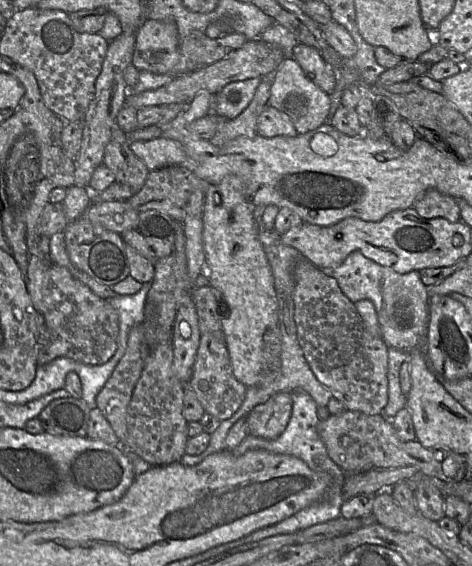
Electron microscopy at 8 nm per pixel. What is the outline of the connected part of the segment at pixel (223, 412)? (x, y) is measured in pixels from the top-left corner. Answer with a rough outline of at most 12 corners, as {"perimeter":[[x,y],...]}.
{"perimeter":[[201,334],[189,387],[220,422],[247,392],[225,342]]}

